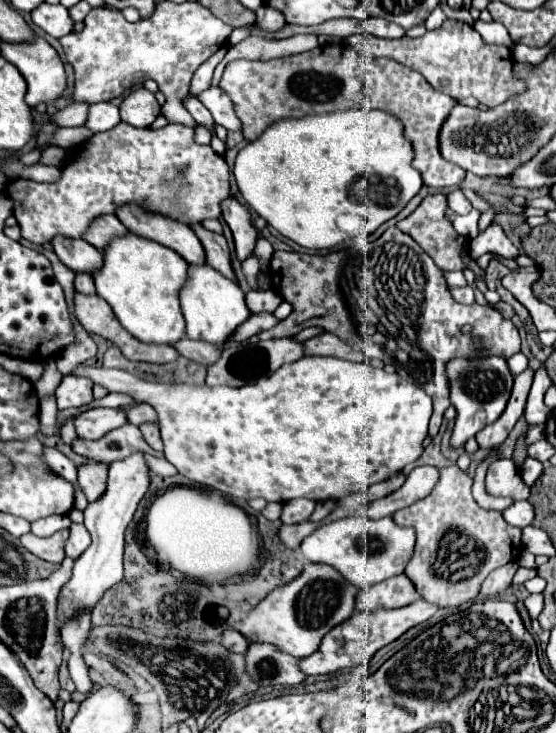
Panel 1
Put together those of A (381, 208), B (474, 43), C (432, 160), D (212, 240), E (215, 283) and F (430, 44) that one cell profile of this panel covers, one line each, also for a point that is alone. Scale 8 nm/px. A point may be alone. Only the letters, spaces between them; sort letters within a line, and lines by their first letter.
A
B F
C
D
E

